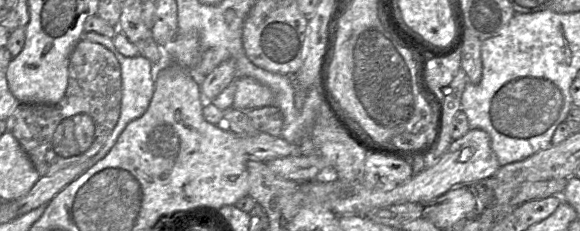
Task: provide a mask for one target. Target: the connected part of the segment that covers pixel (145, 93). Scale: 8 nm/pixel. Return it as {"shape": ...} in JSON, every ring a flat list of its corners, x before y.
{"shape":[[84,31,82,38,105,46,114,53,120,63,122,100,118,122,121,122,122,129,148,109,155,90,156,66,141,55,126,57,117,53,111,45,96,39,95,32]]}

